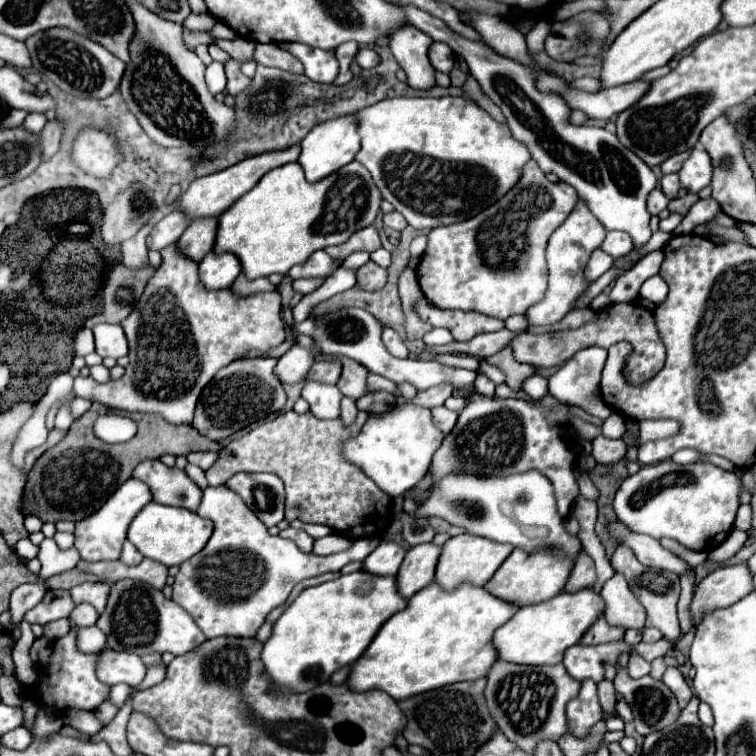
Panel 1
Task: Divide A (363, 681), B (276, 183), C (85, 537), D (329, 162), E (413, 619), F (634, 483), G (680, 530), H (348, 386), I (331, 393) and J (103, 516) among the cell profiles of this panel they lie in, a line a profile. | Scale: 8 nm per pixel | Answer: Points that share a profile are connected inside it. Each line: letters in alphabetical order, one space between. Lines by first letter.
A E
B
C J
D
F G
H
I

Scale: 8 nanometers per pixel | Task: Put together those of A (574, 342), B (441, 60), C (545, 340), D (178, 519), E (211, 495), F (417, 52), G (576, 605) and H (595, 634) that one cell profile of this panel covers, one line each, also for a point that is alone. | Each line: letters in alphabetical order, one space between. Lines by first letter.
A C
B
D
E
F
G
H

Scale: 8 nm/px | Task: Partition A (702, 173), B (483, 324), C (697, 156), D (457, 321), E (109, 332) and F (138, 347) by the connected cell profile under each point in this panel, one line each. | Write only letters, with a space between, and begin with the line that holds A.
A C
B D
E
F

